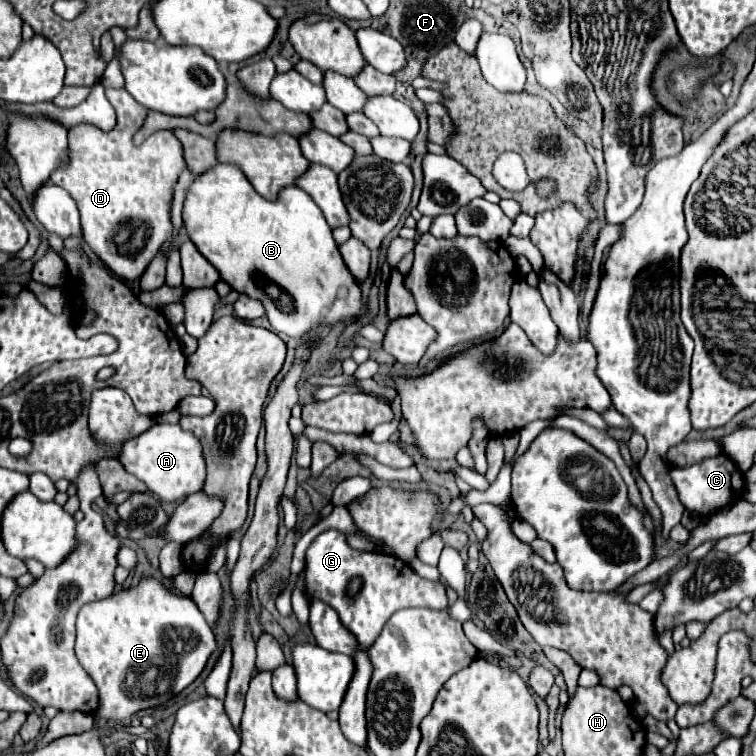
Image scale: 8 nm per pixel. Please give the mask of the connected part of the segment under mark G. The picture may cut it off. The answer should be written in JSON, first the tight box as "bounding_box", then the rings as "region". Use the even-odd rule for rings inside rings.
{"bounding_box":[305,530,447,648],"region":[[[325,530],[321,532],[307,548],[305,552],[305,594],[309,600],[321,600],[325,604],[329,604],[341,618],[341,622],[357,636],[357,642],[361,648],[369,648],[377,636],[381,634],[381,628],[385,626],[385,622],[401,608],[428,608],[431,610],[445,610],[447,608],[447,596],[445,596],[445,586],[441,582],[431,582],[425,580],[421,576],[417,576],[411,566],[407,566],[403,560],[391,556],[391,554],[369,554],[363,550],[355,550],[349,546],[345,534],[337,532],[337,530]],[[353,576],[361,576],[363,578],[363,590],[359,592],[359,596],[355,600],[349,600],[345,594],[347,582]]]}

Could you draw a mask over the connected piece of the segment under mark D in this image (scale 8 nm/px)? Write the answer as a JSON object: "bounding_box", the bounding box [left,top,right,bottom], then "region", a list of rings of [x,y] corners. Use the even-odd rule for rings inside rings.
{"bounding_box":[51,90,185,280],"region":[[[107,90],[109,102],[117,112],[117,126],[111,132],[103,132],[95,126],[77,126],[69,132],[69,152],[71,164],[65,170],[57,170],[51,174],[51,182],[61,186],[71,194],[75,200],[79,214],[81,214],[81,228],[83,240],[87,246],[111,268],[119,278],[137,280],[147,270],[149,262],[161,250],[163,242],[171,238],[171,202],[173,202],[173,188],[179,180],[179,174],[185,168],[183,146],[179,138],[175,138],[173,130],[159,130],[153,132],[141,146],[133,144],[133,134],[143,124],[147,116],[147,108],[135,104],[127,90]]]}

